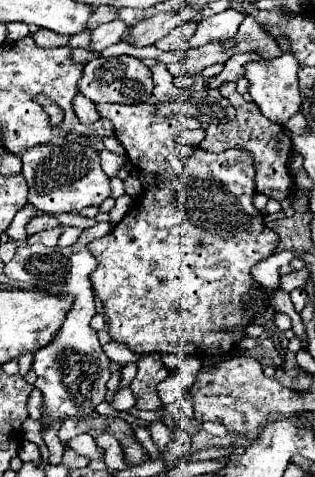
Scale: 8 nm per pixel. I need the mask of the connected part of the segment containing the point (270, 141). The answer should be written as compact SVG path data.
M224 83L220 87L220 93L222 93L222 97L226 97L234 105L236 119L228 125L208 127L206 137L200 143L200 147L204 151L226 151L232 147L244 147L244 149L252 151L254 153L254 167L256 167L256 193L262 193L268 199L284 201L290 193L290 181L292 181L288 167L286 167L290 151L292 151L292 141L290 141L286 129L264 119L260 109L256 107L256 103L244 101L242 95L236 91L236 83Z

